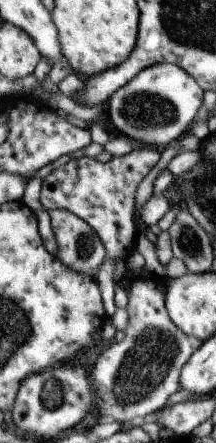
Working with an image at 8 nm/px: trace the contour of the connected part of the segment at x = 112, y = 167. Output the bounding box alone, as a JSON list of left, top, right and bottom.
[40,146,163,318]

